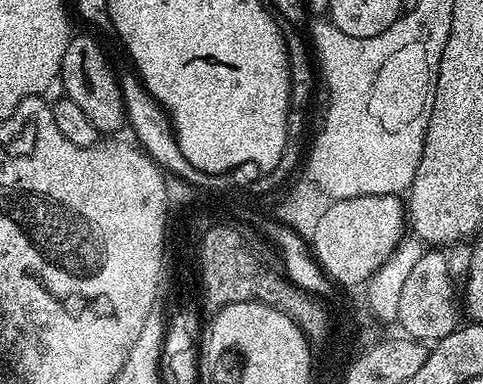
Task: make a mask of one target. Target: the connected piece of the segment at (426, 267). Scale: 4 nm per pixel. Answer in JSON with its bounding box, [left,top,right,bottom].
[396,250,461,342]

